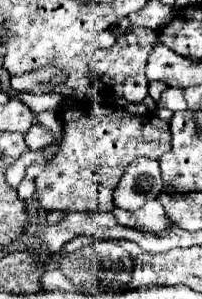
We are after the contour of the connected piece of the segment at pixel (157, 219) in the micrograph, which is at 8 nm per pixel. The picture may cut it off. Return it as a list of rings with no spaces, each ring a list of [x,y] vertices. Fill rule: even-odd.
[[[157,199],[147,201],[135,213],[127,212],[114,205],[112,213],[121,225],[133,227],[140,231],[155,231],[157,233],[157,231],[161,231],[161,229],[165,229],[169,225],[165,209]]]

